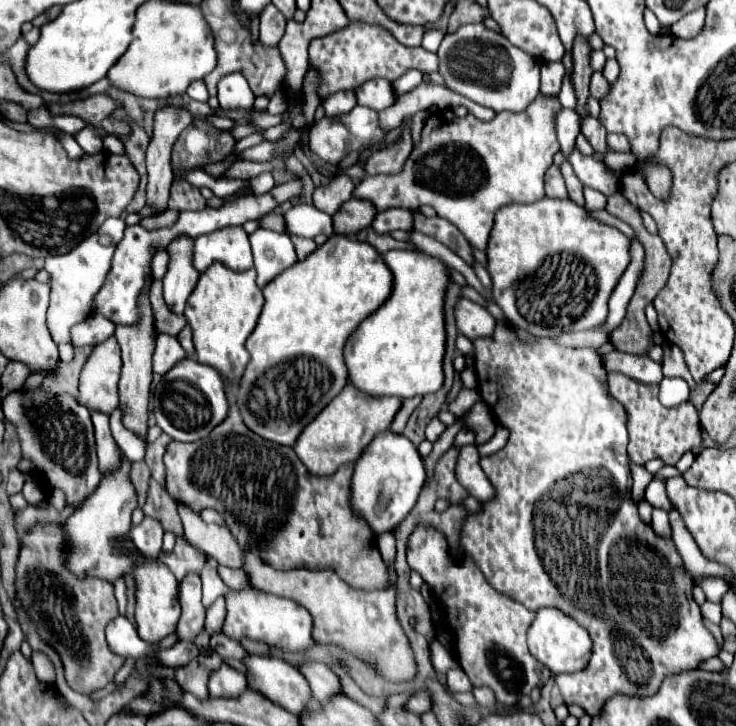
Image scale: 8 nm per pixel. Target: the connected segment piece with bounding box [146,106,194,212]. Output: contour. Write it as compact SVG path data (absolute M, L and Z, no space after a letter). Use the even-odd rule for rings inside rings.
M164 106L164 108L156 110L156 114L154 114L154 134L152 134L148 150L146 150L146 166L148 166L148 204L156 206L158 212L166 210L170 186L172 186L172 180L174 180L174 172L172 172L172 166L170 166L172 146L178 140L178 136L182 134L182 130L188 128L192 122L194 122L194 116L188 108Z

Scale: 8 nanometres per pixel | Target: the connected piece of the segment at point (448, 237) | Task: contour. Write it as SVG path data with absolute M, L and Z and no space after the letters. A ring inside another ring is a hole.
M416 212L414 230L436 238L436 240L442 242L444 246L448 246L454 254L458 254L468 266L474 266L472 246L470 246L468 240L456 230L456 226L452 226L448 220L442 220L442 218L438 218L438 216L436 216L436 218L426 218L426 216L422 216L420 212Z

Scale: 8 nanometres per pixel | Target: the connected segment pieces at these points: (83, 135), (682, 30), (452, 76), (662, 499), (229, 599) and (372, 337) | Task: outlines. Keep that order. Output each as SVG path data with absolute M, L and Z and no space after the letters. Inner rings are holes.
M86 126L86 128L80 130L74 138L76 138L76 142L82 146L82 150L84 150L86 154L100 154L100 152L104 150L102 140L98 138L94 126Z
M694 10L692 14L686 14L676 22L670 32L678 38L696 38L704 28L704 10Z
M466 24L454 34L446 34L438 48L438 60L438 72L450 90L494 112L522 112L540 92L540 62L484 24Z
M652 478L652 482L648 484L646 492L644 492L644 498L656 506L656 508L662 508L662 510L672 510L668 498L666 498L666 480L664 478Z
M208 566L202 572L202 603L210 606L220 595L226 598L226 622L222 632L234 640L240 640L244 636L252 640L260 640L268 646L276 646L284 652L300 652L304 648L310 648L314 644L312 640L312 618L302 608L296 606L296 602L288 598L276 598L272 594L255 589L242 589L234 591L229 589L218 576L217 572Z
M390 250L384 254L384 260L394 274L392 296L352 332L344 346L350 382L374 396L412 398L432 394L444 384L444 298L450 284L448 268L440 258L416 250Z

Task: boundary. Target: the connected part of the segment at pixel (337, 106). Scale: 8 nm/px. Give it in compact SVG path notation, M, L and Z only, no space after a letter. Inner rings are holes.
M344 90L344 92L336 92L332 96L328 96L324 102L322 102L322 108L324 108L324 114L326 117L335 118L352 110L356 106L356 96L354 92L350 90Z

